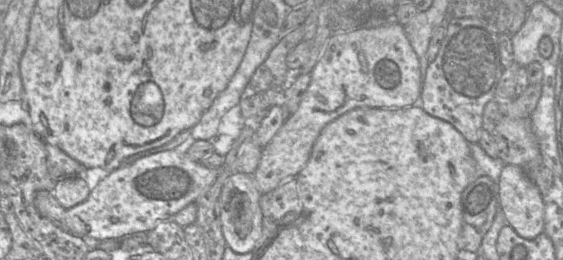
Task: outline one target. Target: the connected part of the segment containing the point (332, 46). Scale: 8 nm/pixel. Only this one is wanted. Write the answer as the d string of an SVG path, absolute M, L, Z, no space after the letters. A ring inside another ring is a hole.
M396 21L332 34L310 75L310 84L297 110L290 114L271 141L262 147L259 164L252 174L262 195L274 190L282 182L295 178L309 160L321 130L340 115L357 107L405 108L420 100L422 75L419 60L405 35L404 27Z

